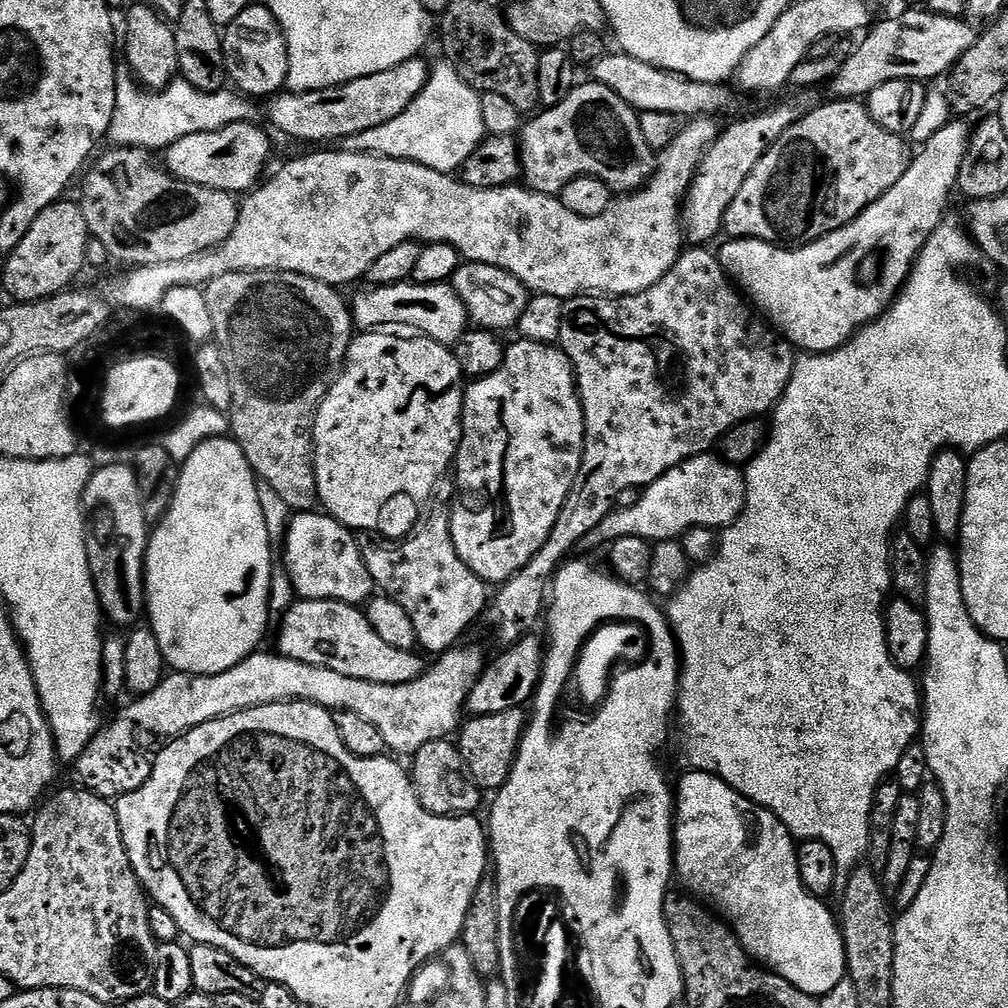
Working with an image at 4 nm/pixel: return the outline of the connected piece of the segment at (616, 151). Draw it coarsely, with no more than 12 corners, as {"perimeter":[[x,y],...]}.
{"perimeter":[[577,83],[527,121],[522,180],[639,190],[658,167],[636,109]]}

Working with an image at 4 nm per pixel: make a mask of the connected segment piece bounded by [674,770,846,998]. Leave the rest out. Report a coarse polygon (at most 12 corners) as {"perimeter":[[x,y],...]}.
{"perimeter":[[675,785],[674,872],[753,960],[822,998],[837,917],[777,816]]}

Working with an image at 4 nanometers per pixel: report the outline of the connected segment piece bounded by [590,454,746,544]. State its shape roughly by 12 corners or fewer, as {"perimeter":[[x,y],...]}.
{"perimeter":[[691,456],[614,510],[591,542],[723,530],[744,512],[744,473]]}

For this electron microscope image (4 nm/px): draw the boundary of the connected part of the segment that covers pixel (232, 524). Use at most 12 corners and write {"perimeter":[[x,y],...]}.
{"perimeter":[[232,438],[202,441],[144,555],[172,672],[261,647],[272,544]]}

